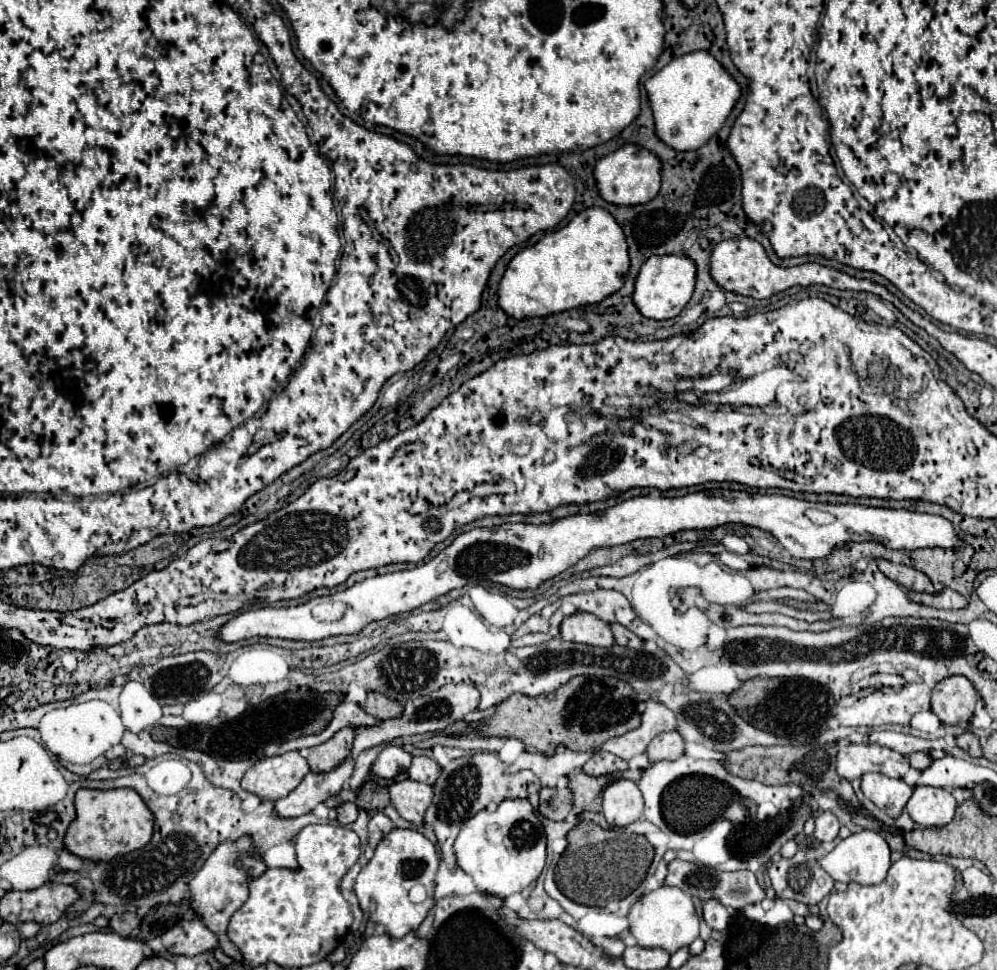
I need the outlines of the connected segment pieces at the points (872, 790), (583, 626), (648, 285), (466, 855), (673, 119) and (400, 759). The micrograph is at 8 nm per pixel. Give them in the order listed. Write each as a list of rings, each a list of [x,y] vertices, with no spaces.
[[[865,773],[861,777],[861,791],[893,819],[901,815],[909,795],[913,793],[913,789],[903,779],[891,779],[881,773]]]
[[[577,611],[563,619],[561,639],[597,645],[597,647],[611,647],[615,643],[609,623],[597,619],[593,613],[587,611]]]
[[[653,255],[649,257],[635,279],[635,291],[633,291],[633,303],[639,309],[639,313],[647,319],[665,321],[681,313],[681,309],[689,303],[695,287],[695,263],[689,257],[683,255]]]
[[[505,799],[495,811],[483,809],[463,825],[455,841],[455,855],[457,865],[473,877],[475,887],[481,893],[501,895],[505,899],[517,891],[523,891],[541,875],[547,857],[545,847],[547,837],[541,825],[541,815],[531,801]]]
[[[707,51],[673,59],[645,81],[645,91],[655,119],[655,133],[675,151],[697,151],[703,147],[721,129],[741,95],[735,79]]]
[[[387,745],[379,757],[373,763],[373,773],[377,777],[385,777],[385,779],[393,779],[399,773],[407,771],[411,765],[411,755],[399,747],[399,745]]]

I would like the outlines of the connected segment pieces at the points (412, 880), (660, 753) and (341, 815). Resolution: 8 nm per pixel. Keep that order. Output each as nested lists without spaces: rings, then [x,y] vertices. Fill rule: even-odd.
[[[393,829],[375,849],[373,859],[361,869],[355,881],[355,893],[359,905],[369,905],[369,919],[383,925],[385,931],[393,937],[405,937],[409,931],[417,929],[427,917],[427,911],[433,905],[435,875],[439,867],[439,855],[435,845],[413,829]],[[413,885],[423,885],[427,889],[427,899],[423,903],[409,901],[409,889]]]
[[[665,731],[649,743],[647,757],[649,757],[649,761],[679,759],[683,755],[683,751],[685,751],[685,739],[679,735],[679,731]]]
[[[343,803],[337,807],[337,821],[341,825],[351,825],[357,819],[357,805],[355,803]]]

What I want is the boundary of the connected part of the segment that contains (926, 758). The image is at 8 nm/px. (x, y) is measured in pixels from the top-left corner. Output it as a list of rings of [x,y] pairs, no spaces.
[[[919,751],[919,753],[913,753],[913,755],[909,755],[909,761],[911,761],[911,767],[915,767],[915,769],[919,769],[919,771],[923,771],[925,767],[929,767],[931,765],[931,755],[929,753],[925,753],[925,751]]]

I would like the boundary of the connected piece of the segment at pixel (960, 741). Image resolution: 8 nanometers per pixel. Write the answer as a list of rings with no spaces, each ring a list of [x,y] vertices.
[[[963,733],[957,737],[957,745],[961,749],[965,749],[971,757],[981,757],[981,745],[979,745],[979,737],[975,733]]]

